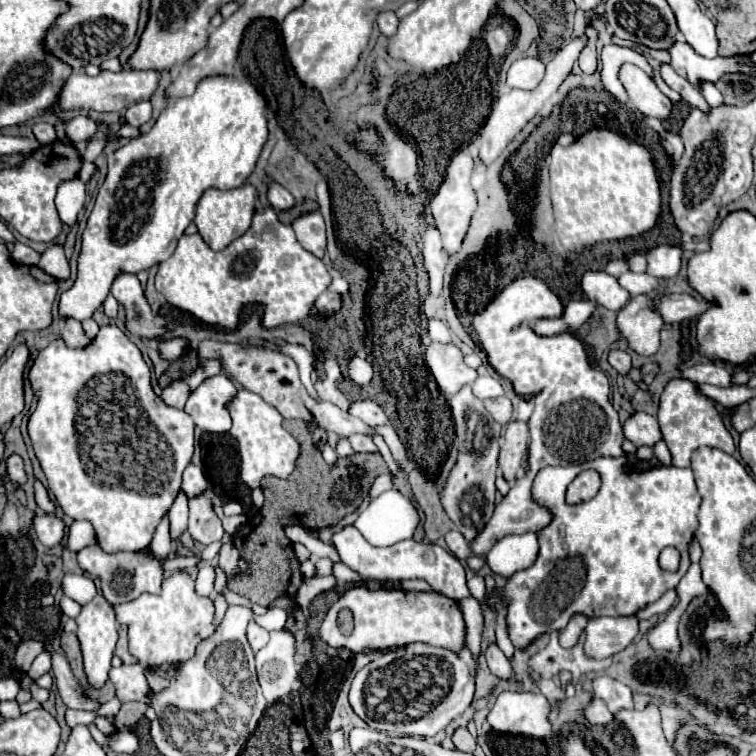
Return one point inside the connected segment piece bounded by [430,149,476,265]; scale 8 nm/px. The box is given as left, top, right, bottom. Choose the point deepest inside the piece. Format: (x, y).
(452, 205)

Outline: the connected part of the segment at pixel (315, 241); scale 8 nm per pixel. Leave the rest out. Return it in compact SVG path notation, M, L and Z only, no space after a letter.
M308 211L308 213L300 215L298 219L294 219L292 229L304 249L312 251L316 257L324 255L326 231L324 231L324 219L322 219L320 211Z

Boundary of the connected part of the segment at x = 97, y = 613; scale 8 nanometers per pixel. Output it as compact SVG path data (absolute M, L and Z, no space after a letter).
M98 593L92 601L88 601L80 615L76 617L78 623L78 639L82 645L82 655L84 655L84 671L88 675L88 681L94 687L102 687L104 681L108 679L108 671L110 671L110 659L114 653L114 645L118 641L118 621L116 621L116 613L114 607L104 599L102 593Z

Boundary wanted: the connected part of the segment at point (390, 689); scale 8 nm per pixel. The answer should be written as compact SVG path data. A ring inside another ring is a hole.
M410 643L378 655L356 673L350 687L350 705L370 727L388 735L432 737L472 705L474 689L476 659L468 647L456 653L426 643Z

